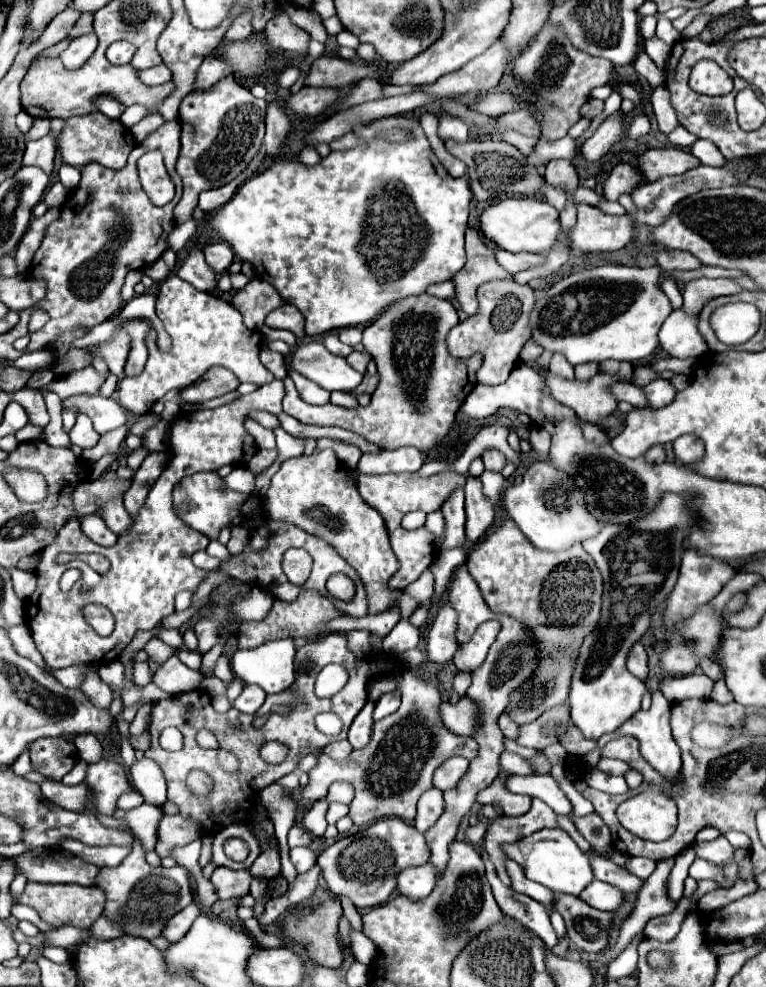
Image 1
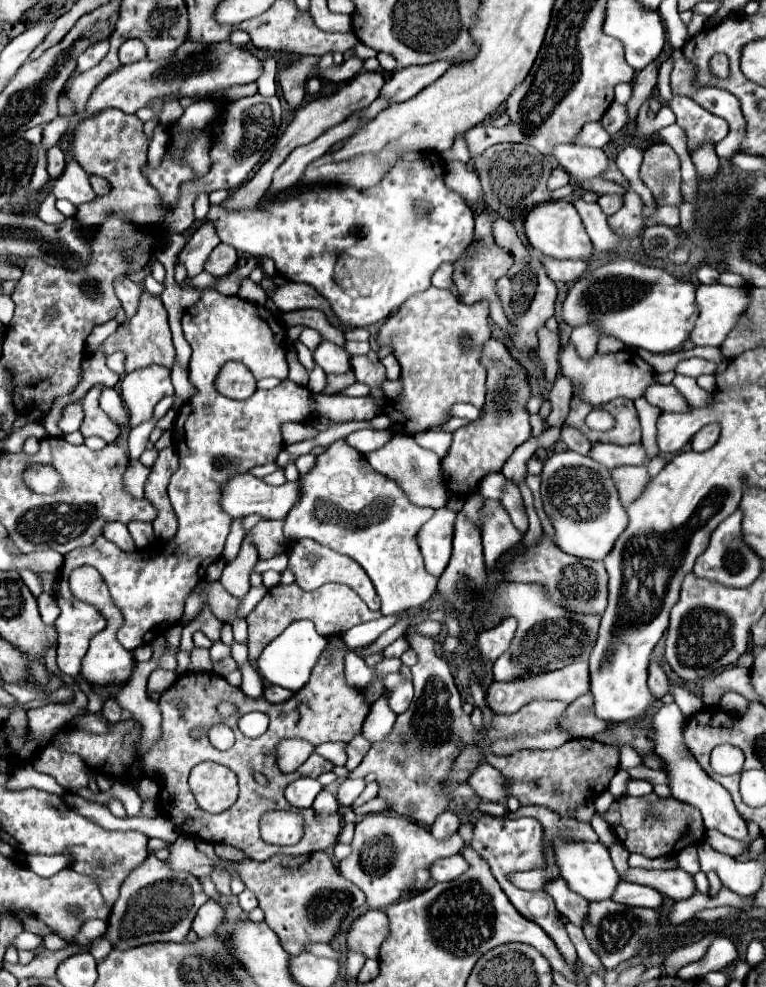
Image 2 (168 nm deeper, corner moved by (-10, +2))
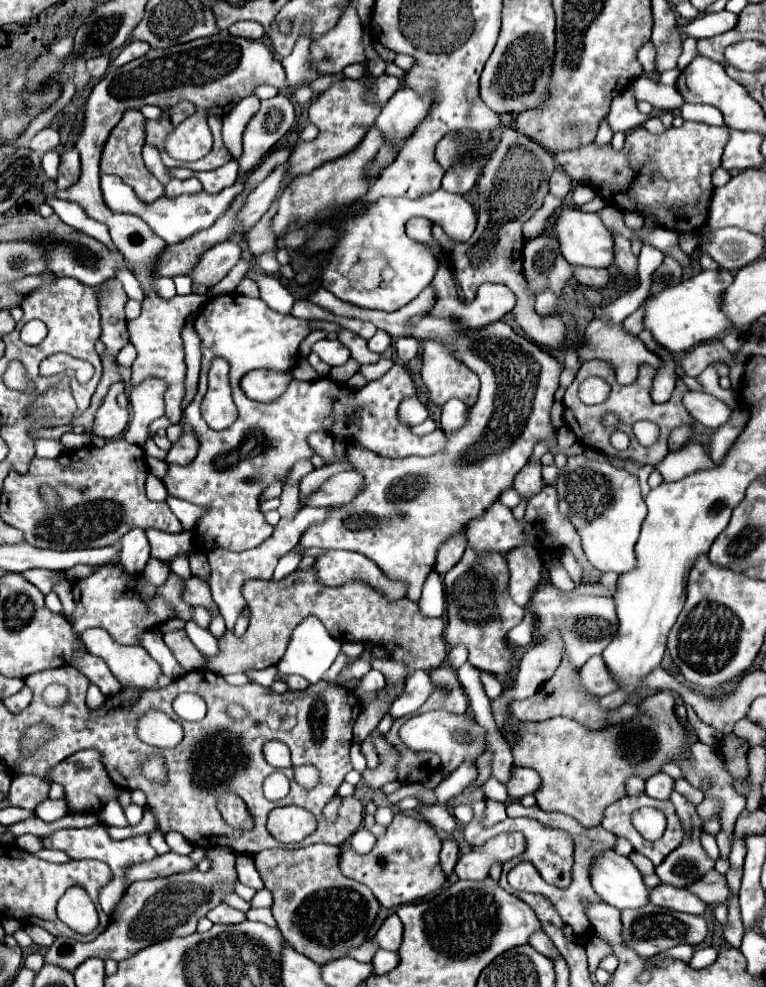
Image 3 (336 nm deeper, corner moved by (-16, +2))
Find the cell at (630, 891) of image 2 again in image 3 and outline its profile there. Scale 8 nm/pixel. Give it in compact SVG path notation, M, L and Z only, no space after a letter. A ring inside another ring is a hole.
M664 883L658 885L656 889L652 889L652 903L658 907L668 907L668 909L692 913L692 915L704 915L708 911L708 905L704 901L700 901L688 889L668 887Z

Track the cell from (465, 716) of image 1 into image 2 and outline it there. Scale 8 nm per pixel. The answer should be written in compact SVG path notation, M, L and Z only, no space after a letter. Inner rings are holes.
M570 663L570 667L548 671L546 675L534 675L534 679L522 679L522 683L492 683L486 693L486 703L494 715L512 715L522 709L526 703L534 699L556 699L564 703L572 703L582 693L590 691L590 677L588 677L588 663Z

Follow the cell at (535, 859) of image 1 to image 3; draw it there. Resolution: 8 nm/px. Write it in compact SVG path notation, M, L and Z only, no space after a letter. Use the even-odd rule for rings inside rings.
M616 851L602 853L590 867L594 891L604 903L618 909L640 909L650 903L650 889L642 881L642 873Z

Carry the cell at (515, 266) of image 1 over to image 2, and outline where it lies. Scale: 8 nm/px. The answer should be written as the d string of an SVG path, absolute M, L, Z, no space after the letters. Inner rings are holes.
M538 253L538 257L542 259L542 265L544 265L548 277L556 283L558 281L572 283L586 271L586 261L582 261L582 259L554 259L554 257L546 257L540 253Z

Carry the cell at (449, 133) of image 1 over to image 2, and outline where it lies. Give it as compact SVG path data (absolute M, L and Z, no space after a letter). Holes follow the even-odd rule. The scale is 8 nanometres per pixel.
M462 133L456 135L452 149L442 153L442 159L444 159L444 161L462 161L462 163L468 163L470 151L468 151L468 147L466 147L466 141L464 141L464 135L462 135Z

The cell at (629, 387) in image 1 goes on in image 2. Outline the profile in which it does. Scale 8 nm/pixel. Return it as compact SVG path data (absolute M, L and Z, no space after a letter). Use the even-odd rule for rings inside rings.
M650 385L644 391L644 399L656 407L660 407L662 411L686 411L688 403L682 399L682 395L678 395L678 391L672 385Z

